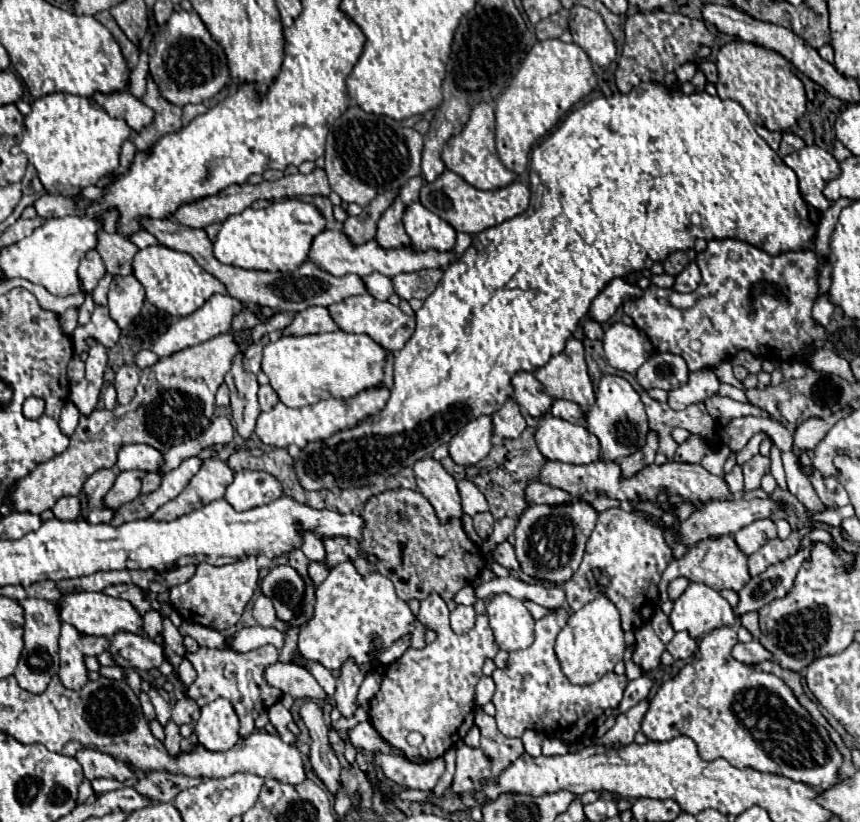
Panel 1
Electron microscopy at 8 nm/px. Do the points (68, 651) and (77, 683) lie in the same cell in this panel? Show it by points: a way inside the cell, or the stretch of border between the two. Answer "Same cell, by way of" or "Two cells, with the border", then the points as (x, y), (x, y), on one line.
Same cell, by way of (76, 665)

